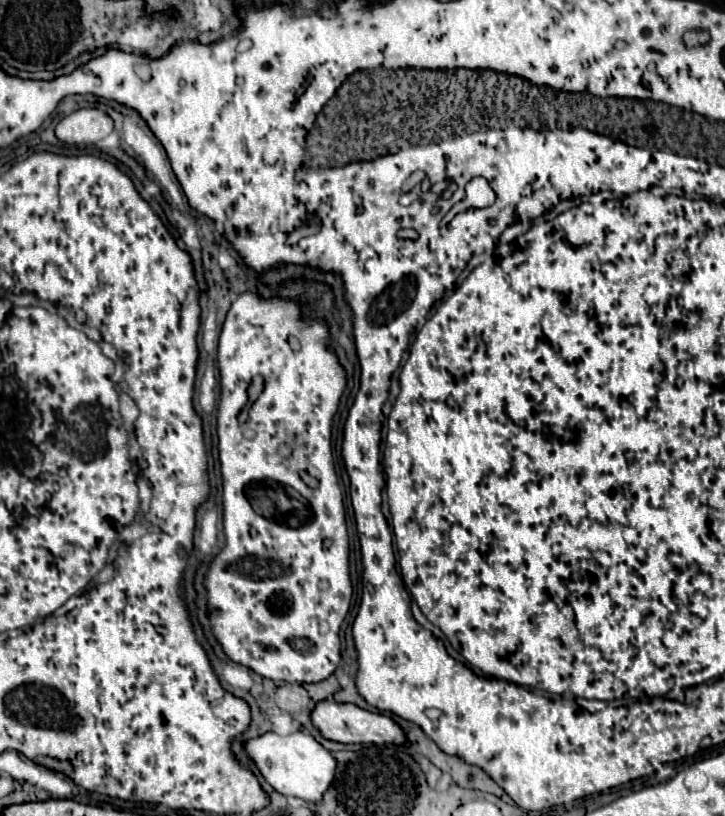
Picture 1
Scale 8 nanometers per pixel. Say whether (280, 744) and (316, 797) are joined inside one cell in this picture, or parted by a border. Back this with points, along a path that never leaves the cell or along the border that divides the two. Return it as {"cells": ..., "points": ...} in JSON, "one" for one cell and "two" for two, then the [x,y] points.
{"cells":"one","points":[[298,771]]}

